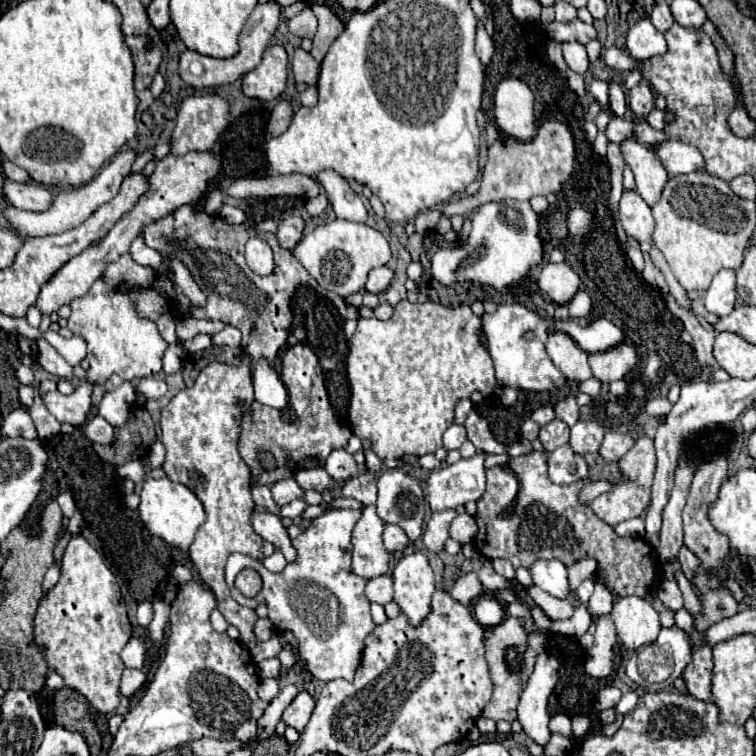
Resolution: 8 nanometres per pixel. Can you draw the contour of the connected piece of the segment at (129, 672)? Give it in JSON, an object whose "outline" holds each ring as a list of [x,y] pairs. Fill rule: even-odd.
{"outline":[[[125,668],[120,679],[120,693],[124,697],[132,697],[143,685],[143,680],[145,674],[142,670]]]}

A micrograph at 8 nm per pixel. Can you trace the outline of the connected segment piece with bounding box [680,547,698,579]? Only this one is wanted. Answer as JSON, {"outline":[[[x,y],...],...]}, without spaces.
{"outline":[[[682,547],[680,563],[682,563],[684,575],[690,579],[690,575],[694,575],[694,567],[698,567],[698,559],[694,559],[694,555],[690,555],[690,551],[686,551],[686,547]]]}

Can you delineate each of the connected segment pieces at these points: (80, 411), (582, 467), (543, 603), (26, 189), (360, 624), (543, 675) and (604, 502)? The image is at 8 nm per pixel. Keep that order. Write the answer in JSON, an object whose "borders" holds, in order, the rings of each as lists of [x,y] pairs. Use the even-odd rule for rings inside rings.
{"borders":[[[[84,381],[72,395],[48,391],[44,395],[44,405],[60,423],[70,423],[78,427],[84,423],[90,411],[90,395],[92,395],[92,383]]],[[[566,443],[552,451],[548,457],[548,477],[552,483],[570,485],[588,475],[588,465],[582,455],[574,453],[572,447]]],[[[528,587],[526,589],[528,591],[528,595],[534,599],[534,603],[550,617],[550,619],[570,619],[572,617],[572,613],[574,613],[574,609],[572,609],[572,605],[570,605],[570,601],[560,601],[560,599],[554,599],[554,597],[550,597],[550,595],[546,595],[540,587]]],[[[4,177],[4,197],[8,203],[26,211],[46,211],[50,205],[50,191],[38,183],[16,183]]],[[[332,509],[322,513],[292,539],[296,559],[286,565],[284,571],[272,573],[262,561],[242,553],[232,553],[226,563],[226,583],[232,597],[250,609],[258,603],[266,603],[268,621],[276,631],[292,631],[298,641],[298,653],[312,677],[320,681],[332,679],[354,679],[358,659],[362,657],[362,639],[376,627],[370,617],[370,601],[364,597],[366,579],[358,579],[350,571],[350,531],[360,519],[360,511],[354,509]],[[252,567],[260,573],[264,587],[254,599],[244,597],[234,587],[234,577],[240,569]]],[[[540,653],[536,659],[534,673],[528,681],[528,687],[522,691],[518,703],[518,721],[524,733],[542,747],[550,741],[548,697],[554,691],[556,681],[558,681],[558,659],[548,653]]],[[[638,435],[634,439],[634,445],[632,449],[628,451],[632,453],[634,457],[624,457],[618,461],[618,467],[632,467],[632,475],[630,473],[624,473],[620,477],[620,481],[616,481],[612,485],[610,491],[602,493],[600,497],[594,499],[594,503],[590,505],[592,511],[602,519],[606,521],[608,525],[616,525],[620,521],[626,521],[626,519],[632,519],[632,517],[642,517],[644,509],[650,505],[650,487],[652,487],[652,479],[654,479],[654,471],[656,471],[656,451],[654,451],[654,441],[646,435]]]]}

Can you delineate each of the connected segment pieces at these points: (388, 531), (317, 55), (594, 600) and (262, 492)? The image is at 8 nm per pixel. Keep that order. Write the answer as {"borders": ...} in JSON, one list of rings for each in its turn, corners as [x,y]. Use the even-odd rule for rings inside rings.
{"borders":[[[[390,523],[384,525],[382,539],[384,539],[384,545],[386,545],[386,549],[388,549],[390,553],[402,551],[402,549],[406,549],[406,545],[410,543],[408,537],[406,537],[406,533],[404,533],[398,525],[390,525]]],[[[312,5],[312,11],[318,19],[318,31],[314,37],[314,47],[312,47],[312,57],[316,61],[322,61],[334,39],[344,31],[344,23],[332,13],[330,7],[326,5]]],[[[598,579],[596,583],[596,589],[588,601],[588,607],[590,607],[590,613],[592,615],[606,615],[606,611],[612,611],[612,593],[608,591],[608,587]]],[[[256,485],[256,487],[252,487],[252,499],[254,499],[254,503],[256,505],[260,505],[260,507],[266,507],[270,513],[278,513],[278,507],[274,505],[274,501],[272,501],[272,495],[270,495],[270,489],[268,487],[264,487],[264,485]]]]}

